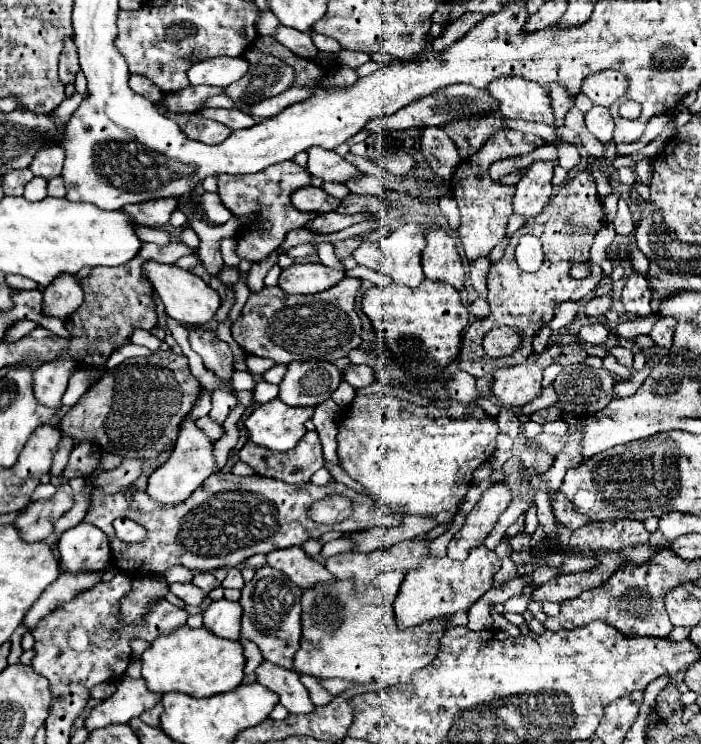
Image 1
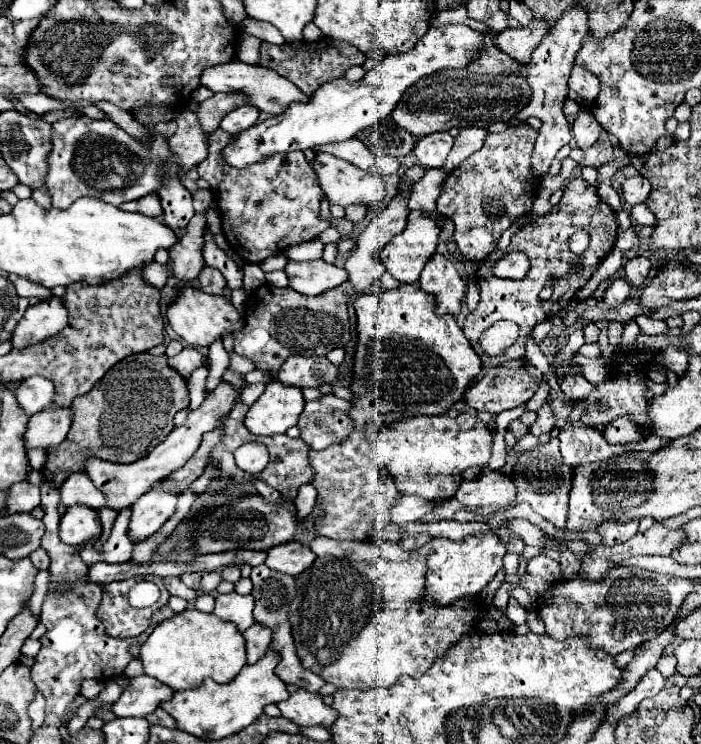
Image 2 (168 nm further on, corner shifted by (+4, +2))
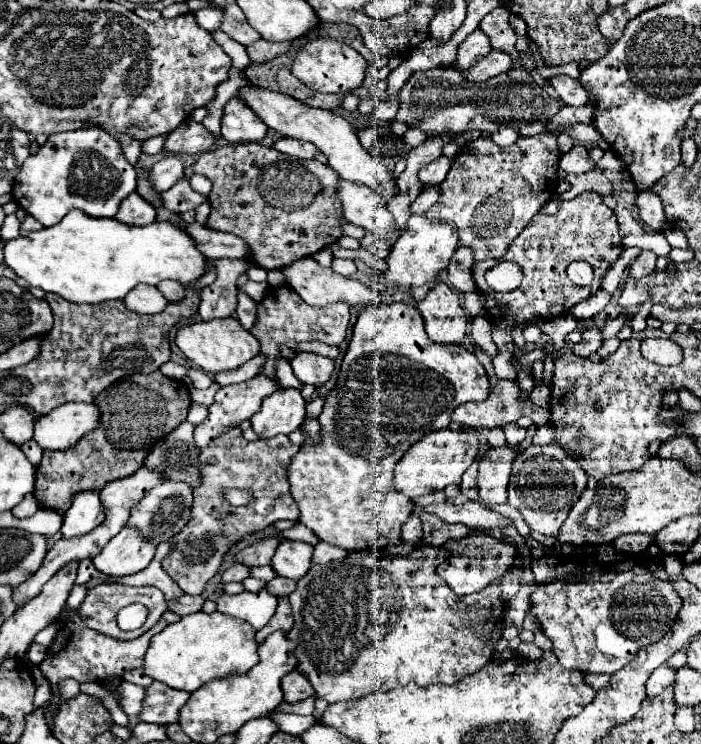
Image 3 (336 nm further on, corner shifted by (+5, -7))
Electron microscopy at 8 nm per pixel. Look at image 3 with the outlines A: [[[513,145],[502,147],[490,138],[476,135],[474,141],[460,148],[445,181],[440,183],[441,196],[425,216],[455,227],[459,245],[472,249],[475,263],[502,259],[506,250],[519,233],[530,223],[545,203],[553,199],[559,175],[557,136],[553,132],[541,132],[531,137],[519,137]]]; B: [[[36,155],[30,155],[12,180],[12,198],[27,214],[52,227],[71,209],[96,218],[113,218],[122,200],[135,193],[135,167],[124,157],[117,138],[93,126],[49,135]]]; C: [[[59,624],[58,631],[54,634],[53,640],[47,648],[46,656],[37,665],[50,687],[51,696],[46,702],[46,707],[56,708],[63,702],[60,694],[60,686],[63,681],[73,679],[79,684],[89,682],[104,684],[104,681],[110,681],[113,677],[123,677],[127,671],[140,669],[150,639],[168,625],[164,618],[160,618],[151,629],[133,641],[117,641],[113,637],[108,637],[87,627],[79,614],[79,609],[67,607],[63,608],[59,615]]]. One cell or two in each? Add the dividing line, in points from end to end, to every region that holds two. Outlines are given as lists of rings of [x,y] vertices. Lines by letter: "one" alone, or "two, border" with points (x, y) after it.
A: one
B: one
C: one

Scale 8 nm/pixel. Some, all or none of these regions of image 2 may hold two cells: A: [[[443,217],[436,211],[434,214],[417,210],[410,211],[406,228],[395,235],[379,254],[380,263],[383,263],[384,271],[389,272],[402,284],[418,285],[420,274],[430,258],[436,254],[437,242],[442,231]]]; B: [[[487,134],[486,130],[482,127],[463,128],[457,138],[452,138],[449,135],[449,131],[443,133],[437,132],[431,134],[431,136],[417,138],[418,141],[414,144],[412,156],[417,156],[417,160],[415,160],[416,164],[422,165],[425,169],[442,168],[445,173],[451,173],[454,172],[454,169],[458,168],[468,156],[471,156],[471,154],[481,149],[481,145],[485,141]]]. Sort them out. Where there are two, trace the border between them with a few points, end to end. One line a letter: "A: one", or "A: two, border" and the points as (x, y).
A: one
B: two, border (454, 138), (451, 150), (441, 167)

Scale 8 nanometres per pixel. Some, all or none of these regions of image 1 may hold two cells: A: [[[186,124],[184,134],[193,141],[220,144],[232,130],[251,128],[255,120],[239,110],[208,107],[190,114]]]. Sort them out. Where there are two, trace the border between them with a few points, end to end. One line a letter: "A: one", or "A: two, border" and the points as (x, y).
A: two, border (197, 113), (202, 117), (220, 121), (231, 131)

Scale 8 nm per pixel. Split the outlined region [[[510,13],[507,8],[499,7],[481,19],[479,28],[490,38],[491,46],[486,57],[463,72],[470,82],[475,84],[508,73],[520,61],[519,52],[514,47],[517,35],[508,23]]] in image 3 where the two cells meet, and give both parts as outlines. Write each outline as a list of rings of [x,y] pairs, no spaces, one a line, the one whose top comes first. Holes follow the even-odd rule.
[[[499,7],[486,14],[479,23],[479,28],[490,38],[490,48],[506,51],[513,57],[514,62],[520,61],[519,52],[515,49],[517,35],[508,23],[510,10]]]
[[[490,48],[484,58],[480,58],[477,65],[473,65],[470,69],[463,72],[464,76],[472,83],[479,83],[510,72],[514,69],[513,57],[506,51]]]

